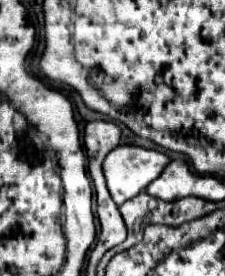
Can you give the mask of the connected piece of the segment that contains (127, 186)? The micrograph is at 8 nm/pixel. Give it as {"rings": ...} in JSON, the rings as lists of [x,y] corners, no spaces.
{"rings":[[[133,144],[117,146],[103,162],[107,188],[115,204],[131,200],[143,192],[171,162],[165,152],[147,150]]]}

